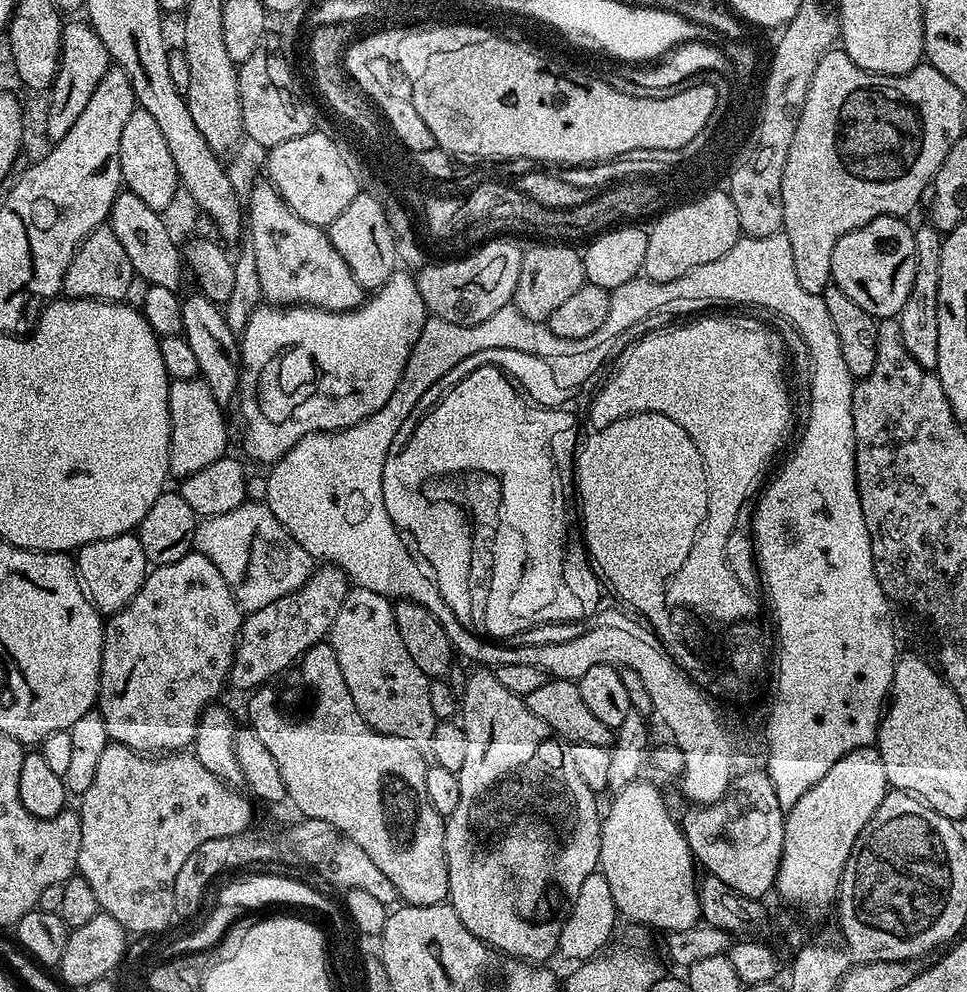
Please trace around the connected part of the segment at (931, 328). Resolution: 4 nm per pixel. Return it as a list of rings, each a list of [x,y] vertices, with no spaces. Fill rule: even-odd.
[[[924,222],[921,228],[915,229],[916,237],[916,269],[914,270],[914,286],[910,286],[910,298],[906,298],[906,306],[902,306],[899,314],[900,333],[906,350],[923,368],[935,369],[938,362],[938,282],[940,281],[940,263],[942,262],[942,233],[933,228],[931,223]]]

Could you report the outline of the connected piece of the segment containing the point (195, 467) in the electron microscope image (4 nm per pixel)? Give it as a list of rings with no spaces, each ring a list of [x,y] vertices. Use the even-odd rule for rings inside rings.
[[[199,378],[172,380],[168,386],[168,409],[170,410],[170,456],[168,471],[173,477],[183,478],[202,470],[210,462],[218,462],[228,451],[228,424],[224,421],[225,409],[214,398],[210,386]]]

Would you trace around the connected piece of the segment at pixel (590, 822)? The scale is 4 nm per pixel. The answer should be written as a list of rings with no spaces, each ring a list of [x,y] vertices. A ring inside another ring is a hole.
[[[480,666],[469,671],[466,690],[458,704],[458,716],[466,734],[466,759],[463,762],[460,777],[460,801],[454,809],[454,814],[446,817],[444,822],[444,845],[446,846],[446,870],[448,871],[448,899],[453,910],[462,918],[462,926],[474,934],[484,944],[495,948],[505,956],[513,956],[516,960],[529,962],[548,962],[553,955],[557,955],[560,947],[560,935],[564,919],[572,908],[574,898],[578,898],[578,890],[590,874],[597,871],[600,862],[600,822],[602,808],[596,805],[597,793],[582,782],[578,770],[573,764],[566,762],[566,748],[552,733],[550,726],[542,722],[534,714],[530,714],[525,697],[510,694],[502,682],[498,682],[495,671],[488,666]]]

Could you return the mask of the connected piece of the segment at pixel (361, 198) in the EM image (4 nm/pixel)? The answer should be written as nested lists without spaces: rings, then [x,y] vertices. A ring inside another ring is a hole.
[[[357,191],[354,202],[350,202],[350,206],[346,206],[346,210],[342,210],[342,214],[338,214],[338,218],[334,218],[334,222],[327,225],[326,231],[334,250],[342,254],[354,278],[358,278],[365,290],[377,290],[397,271],[398,261],[395,238],[387,225],[381,197],[368,192]]]

